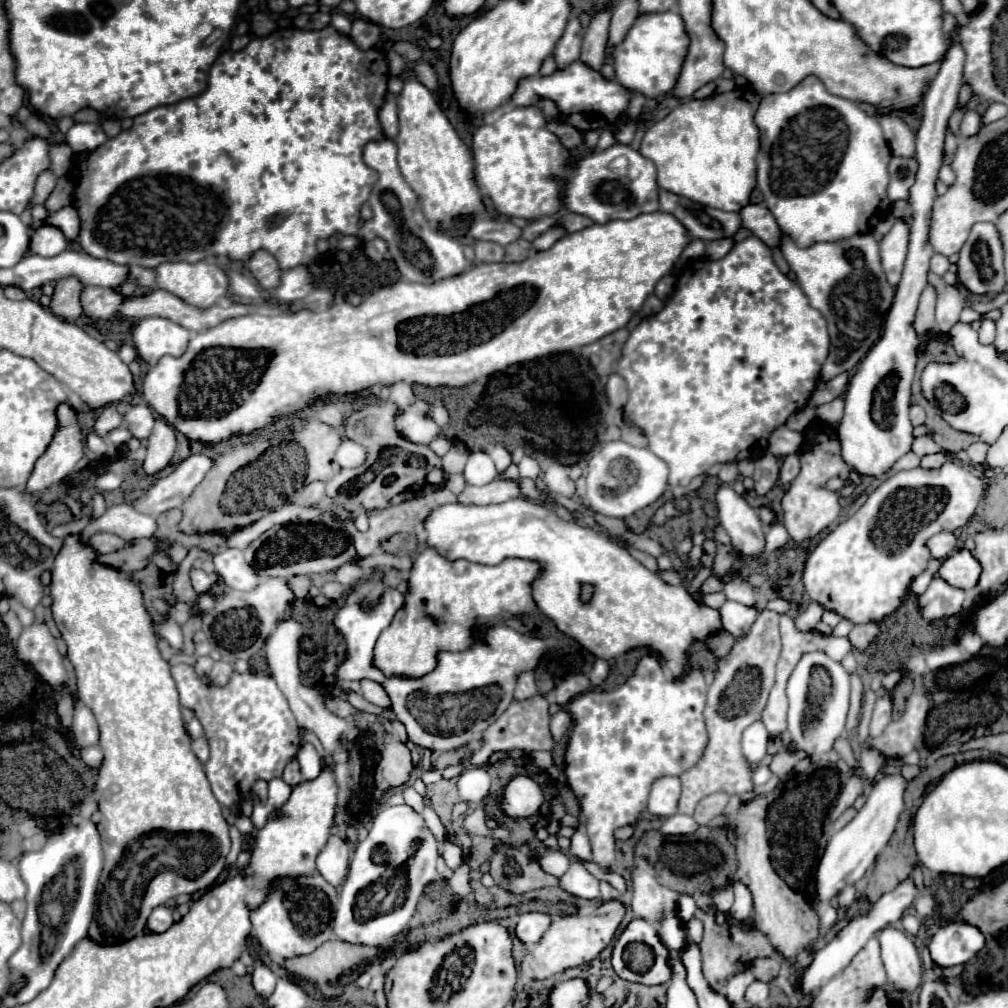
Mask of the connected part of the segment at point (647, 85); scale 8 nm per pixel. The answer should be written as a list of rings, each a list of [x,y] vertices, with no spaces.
[[[675,10],[637,14],[631,30],[623,38],[623,42],[613,48],[613,54],[611,54],[617,80],[625,88],[647,96],[647,100],[657,98],[661,94],[669,94],[679,76],[681,64],[687,52],[687,42],[689,38],[687,38],[683,20]]]

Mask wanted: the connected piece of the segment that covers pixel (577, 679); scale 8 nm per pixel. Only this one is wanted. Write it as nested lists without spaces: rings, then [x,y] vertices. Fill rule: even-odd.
[[[571,674],[555,686],[555,702],[559,706],[565,706],[571,702],[571,698],[575,698],[577,694],[581,694],[585,690],[591,690],[589,678],[585,674]]]

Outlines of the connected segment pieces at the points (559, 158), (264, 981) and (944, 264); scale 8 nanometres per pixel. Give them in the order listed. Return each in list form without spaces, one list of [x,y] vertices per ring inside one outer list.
[[[505,108],[497,120],[483,124],[473,134],[473,156],[477,182],[503,216],[539,220],[561,208],[559,184],[553,180],[563,176],[567,150],[547,130],[541,108]]]
[[[261,962],[253,966],[253,988],[257,994],[261,994],[263,998],[269,998],[275,990],[275,982],[277,982],[277,976],[273,974],[271,968],[267,968]]]
[[[935,254],[931,258],[931,272],[937,274],[937,276],[943,276],[947,270],[949,270],[949,260],[945,256],[941,256],[941,254]]]

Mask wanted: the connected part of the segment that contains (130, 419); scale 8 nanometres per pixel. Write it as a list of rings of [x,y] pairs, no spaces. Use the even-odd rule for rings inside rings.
[[[135,404],[125,412],[123,426],[139,440],[145,440],[155,424],[155,416],[147,404]]]

